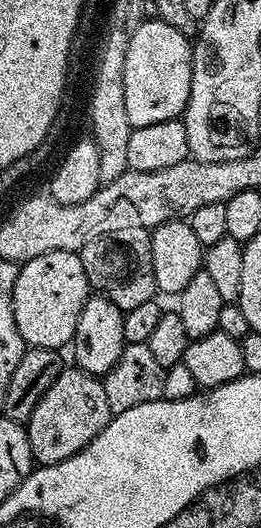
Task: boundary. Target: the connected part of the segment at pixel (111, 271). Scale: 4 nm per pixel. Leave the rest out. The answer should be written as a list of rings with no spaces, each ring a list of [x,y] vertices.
[[[147,228],[112,229],[88,241],[80,254],[91,288],[112,301],[112,305],[119,307],[122,312],[136,309],[136,305],[144,305],[144,301],[159,294],[156,277],[152,273],[152,245]]]

